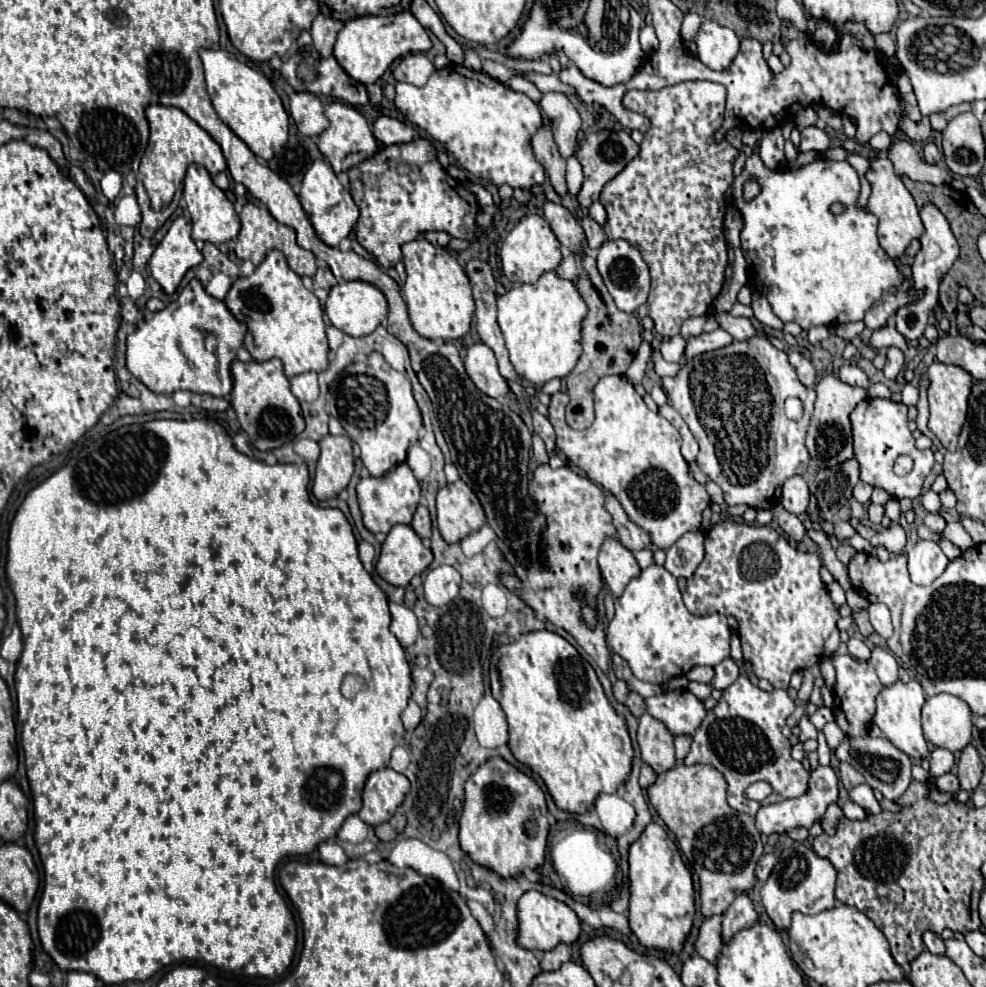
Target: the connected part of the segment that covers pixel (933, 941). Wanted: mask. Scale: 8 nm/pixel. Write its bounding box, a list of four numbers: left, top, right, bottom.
[924,932,944,954]

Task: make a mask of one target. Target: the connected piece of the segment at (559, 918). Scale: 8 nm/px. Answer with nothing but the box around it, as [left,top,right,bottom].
[518,892,582,950]

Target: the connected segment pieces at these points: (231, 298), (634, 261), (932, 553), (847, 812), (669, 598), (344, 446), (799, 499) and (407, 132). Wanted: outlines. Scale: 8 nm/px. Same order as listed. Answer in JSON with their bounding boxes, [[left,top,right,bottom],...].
[[224,250,328,378],[598,240,650,312],[906,540,948,586],[842,801,866,820],[606,564,730,684],[312,436,354,500],[782,476,808,514],[374,116,418,146]]

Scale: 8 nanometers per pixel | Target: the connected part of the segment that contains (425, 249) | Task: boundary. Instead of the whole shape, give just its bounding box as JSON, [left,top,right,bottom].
[402,238,474,340]

